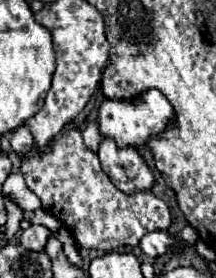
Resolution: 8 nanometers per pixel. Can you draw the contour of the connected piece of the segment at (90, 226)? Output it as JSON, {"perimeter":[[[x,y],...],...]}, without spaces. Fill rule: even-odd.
{"perimeter":[[[79,129],[63,131],[53,143],[51,151],[35,151],[21,163],[21,175],[27,187],[41,199],[43,211],[57,217],[73,235],[81,249],[113,251],[121,247],[135,247],[149,231],[169,229],[171,215],[167,205],[151,191],[137,191],[127,195],[119,191],[103,173],[97,153],[83,143]]]}

